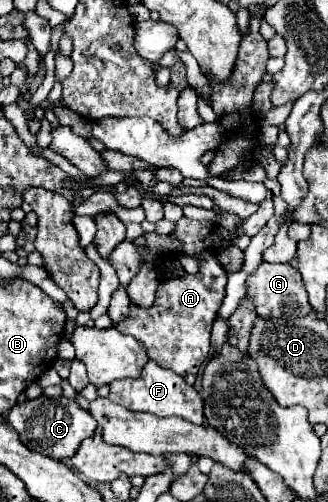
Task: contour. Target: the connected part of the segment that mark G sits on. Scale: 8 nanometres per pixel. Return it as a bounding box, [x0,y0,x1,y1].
[247,262,311,318]

